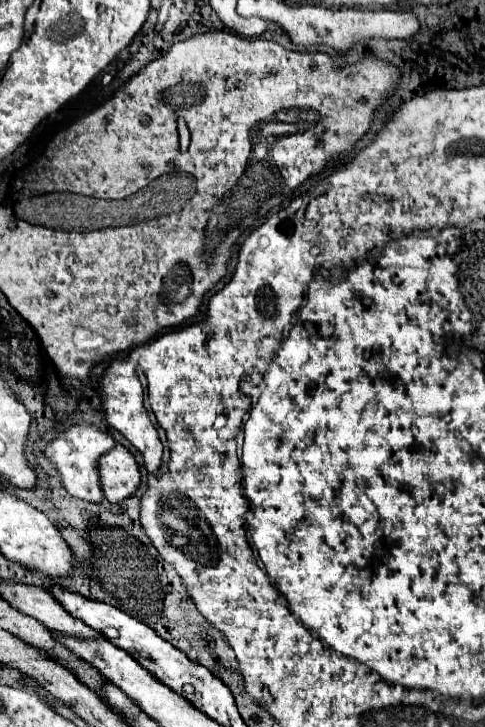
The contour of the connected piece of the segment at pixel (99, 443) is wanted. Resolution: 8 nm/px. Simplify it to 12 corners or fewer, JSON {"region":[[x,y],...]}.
{"region":[[71,425],[47,443],[69,495],[101,503],[97,459],[113,449],[95,425]]}

